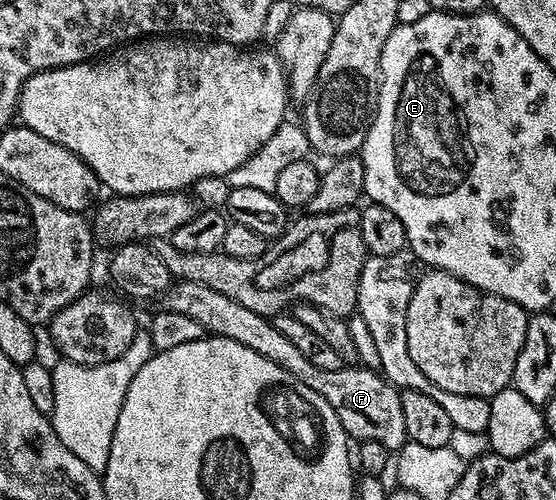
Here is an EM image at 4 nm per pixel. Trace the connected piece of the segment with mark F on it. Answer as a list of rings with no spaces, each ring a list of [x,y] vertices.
[[[175,280],[163,293],[161,303],[168,312],[185,314],[185,318],[193,318],[193,322],[203,327],[204,333],[241,342],[241,346],[257,350],[261,358],[269,358],[269,362],[293,374],[297,382],[305,382],[309,390],[321,394],[321,398],[325,398],[325,402],[333,406],[333,414],[337,414],[341,426],[352,441],[381,442],[381,446],[385,446],[391,454],[398,453],[399,449],[408,443],[405,418],[401,414],[400,389],[384,380],[376,369],[345,366],[341,370],[320,370],[318,366],[313,366],[313,362],[309,362],[309,358],[301,355],[301,350],[297,350],[297,346],[293,346],[289,338],[281,335],[281,330],[277,330],[274,319],[241,306],[241,302],[233,302],[233,298],[228,298],[218,290],[201,286],[201,282]]]

